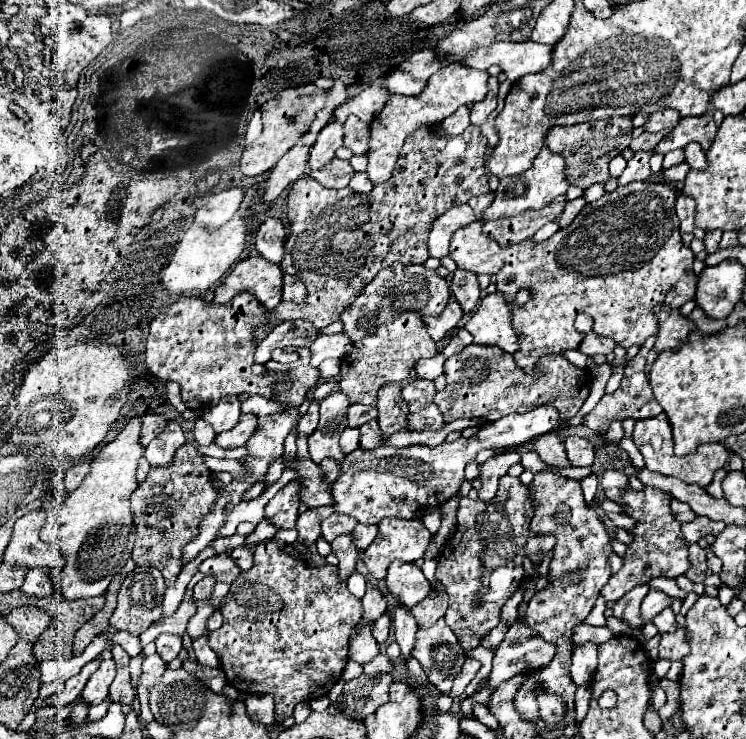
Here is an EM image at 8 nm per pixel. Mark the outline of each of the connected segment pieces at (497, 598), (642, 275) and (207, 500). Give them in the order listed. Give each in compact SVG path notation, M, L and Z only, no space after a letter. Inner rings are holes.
M503 476L495 498L484 502L462 497L456 511L457 530L443 546L437 560L435 578L447 588L449 608L447 626L455 632L463 648L477 648L481 636L499 624L499 612L505 600L521 586L523 580L523 544L527 542L531 522L531 498L519 478Z
M631 182L627 186L617 186L613 192L607 192L599 200L587 204L567 228L557 230L551 238L537 244L525 240L521 244L501 248L495 240L483 236L481 228L483 224L471 222L455 230L449 256L463 270L497 276L497 290L505 294L507 306L511 308L511 324L515 332L519 332L519 352L515 352L513 358L525 372L533 372L539 356L543 354L561 354L563 350L579 346L585 334L577 332L573 326L577 314L589 314L593 318L595 334L613 338L621 348L631 348L643 346L649 336L657 334L657 318L653 316L653 308L657 304L681 308L685 302L695 298L695 254L681 242L679 218L675 214L675 190L665 182ZM521 288L529 290L531 298L527 304L517 306L515 296Z
M183 444L167 466L151 468L147 478L139 482L131 494L131 514L135 520L135 546L131 558L137 566L155 566L167 586L173 586L181 570L181 546L195 536L201 518L213 508L217 490L211 484L211 472L203 466L201 456L193 444Z

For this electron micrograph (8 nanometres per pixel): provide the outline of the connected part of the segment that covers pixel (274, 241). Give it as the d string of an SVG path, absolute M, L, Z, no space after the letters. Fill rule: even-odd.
M267 218L255 232L255 248L259 254L269 260L279 264L283 258L283 246L285 246L285 226L277 218Z

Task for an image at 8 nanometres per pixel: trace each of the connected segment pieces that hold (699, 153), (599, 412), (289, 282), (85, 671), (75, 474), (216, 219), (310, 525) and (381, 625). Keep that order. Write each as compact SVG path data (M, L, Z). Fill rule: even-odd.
M695 142L687 144L687 148L685 148L685 162L693 170L703 170L707 166L707 158L705 158L703 148L699 144L695 144Z
M639 350L639 354L625 366L625 376L621 380L621 386L609 394L609 396L603 396L599 400L599 404L593 408L593 412L589 412L585 418L583 418L583 424L587 428L591 428L593 432L603 432L607 428L607 422L611 420L625 420L625 418L635 418L635 420L643 420L643 418L653 418L653 416L659 416L663 412L663 408L659 406L659 402L655 400L653 392L651 392L651 384L645 376L645 360L647 360L647 354L649 350Z
M285 274L285 276L283 276L283 300L303 302L305 296L307 296L307 292L305 292L305 284L303 284L299 278Z
M97 656L95 660L91 660L89 664L85 664L77 676L73 676L73 678L69 678L69 680L65 682L65 688L63 688L63 690L59 690L59 692L57 692L53 698L49 698L47 702L39 702L37 706L49 704L49 706L61 708L61 706L65 706L65 704L75 702L75 700L81 696L81 690L85 688L85 684L87 684L87 680L91 678L91 674L99 668L101 660L103 660L103 656Z
M79 462L73 468L69 468L67 474L65 474L65 482L63 482L65 484L65 490L67 492L75 490L83 482L83 478L87 476L87 472L89 472L89 462Z
M229 188L211 196L209 202L205 202L205 206L195 212L193 222L203 224L209 232L215 232L215 228L221 228L223 224L227 224L227 220L231 220L231 216L235 216L241 206L243 194L243 188Z
M323 506L314 509L307 509L303 514L299 514L297 520L297 534L299 534L299 542L303 542L305 546L311 546L317 542L319 534L321 534L321 522L333 514L332 506Z
M387 614L379 616L379 618L373 622L373 632L375 632L375 640L377 640L379 644L383 644L383 642L387 640L387 636L389 636L389 616L387 616Z

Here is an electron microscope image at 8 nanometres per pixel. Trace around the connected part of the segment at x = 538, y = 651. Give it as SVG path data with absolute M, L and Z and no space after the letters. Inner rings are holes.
M517 620L517 622L507 630L503 642L501 642L501 644L497 646L497 650L495 650L493 668L491 668L491 672L489 672L489 676L487 676L487 684L483 684L483 690L477 690L473 696L467 696L465 700L459 702L459 712L461 712L461 716L473 716L473 710L471 710L473 704L477 704L477 702L479 702L479 704L487 704L491 692L493 692L499 684L503 684L505 680L509 680L511 674L527 672L527 668L537 670L539 666L545 666L547 660L553 658L555 646L551 646L549 642L543 642L539 636L531 636L531 634L533 634L533 632L531 632L521 620Z

